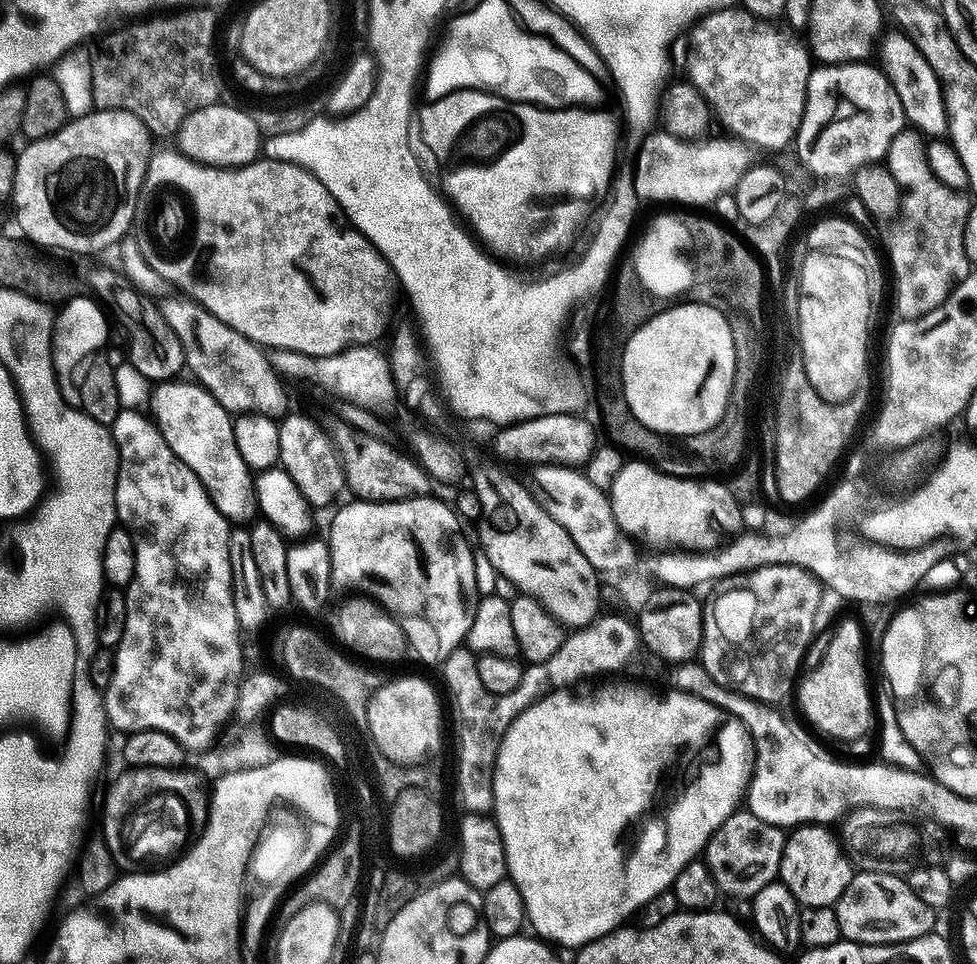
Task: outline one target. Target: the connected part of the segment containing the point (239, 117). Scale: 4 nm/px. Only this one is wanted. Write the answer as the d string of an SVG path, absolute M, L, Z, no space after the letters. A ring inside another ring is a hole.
M217 102L206 106L202 110L194 110L183 122L179 132L175 133L179 151L189 156L197 164L208 164L211 168L243 168L244 165L252 163L262 152L262 137L255 125L255 115L247 114L240 108L231 108L225 102Z

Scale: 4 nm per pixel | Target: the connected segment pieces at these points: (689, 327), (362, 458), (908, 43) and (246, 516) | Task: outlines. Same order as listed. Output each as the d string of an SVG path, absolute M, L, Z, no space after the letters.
M680 304L676 308L668 308L665 316L660 316L660 320L652 320L652 324L648 324L648 328L644 328L644 332L640 332L640 336L636 336L632 344L628 344L628 360L624 360L624 381L622 383L624 401L628 404L628 411L631 412L633 421L637 425L645 424L649 428L647 429L649 433L664 432L660 434L668 438L693 436L710 430L723 418L728 400L731 398L732 379L735 377L735 354L735 342L725 313L719 312L708 304Z
M333 418L329 424L326 424L326 431L332 444L336 448L336 452L340 455L340 465L344 468L344 482L347 491L353 492L353 497L361 500L371 500L373 502L387 502L389 500L411 500L413 496L429 495L430 477L419 463L411 455L403 456L400 452L395 452L389 441L379 440L370 434L366 434L362 430L358 430L354 426L350 426L345 420Z
M885 31L878 40L879 67L898 94L898 102L902 102L905 121L913 129L919 130L925 137L940 138L948 131L948 112L944 108L944 89L940 79L930 70L930 62L922 58L918 46L904 32Z
M160 382L151 389L150 404L154 406L154 423L174 454L202 482L208 497L225 520L236 526L248 526L257 519L256 485L252 469L242 462L238 442L234 442L233 417L199 384Z

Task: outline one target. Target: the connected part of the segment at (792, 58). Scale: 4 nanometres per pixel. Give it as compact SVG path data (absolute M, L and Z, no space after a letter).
M733 6L730 8L717 8L715 12L709 12L701 15L700 19L696 21L692 32L692 57L688 60L688 76L692 87L697 88L698 91L704 96L717 112L722 116L722 120L726 127L729 128L731 135L735 139L744 141L749 146L760 148L784 148L793 143L796 139L796 131L800 128L802 122L802 114L806 106L806 90L808 89L808 79L814 67L813 57L810 55L809 49L806 47L805 41L800 40L799 35L793 34L787 27L781 26L779 23L773 22L771 19L763 16L755 16L750 14L744 9L743 6Z

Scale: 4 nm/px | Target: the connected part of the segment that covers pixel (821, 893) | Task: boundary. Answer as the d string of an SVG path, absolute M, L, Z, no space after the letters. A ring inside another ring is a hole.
M819 824L797 826L787 833L784 842L778 880L788 887L790 894L794 894L797 904L806 908L833 907L842 890L850 886L854 875L852 861L844 855L841 843L835 841L828 831Z

